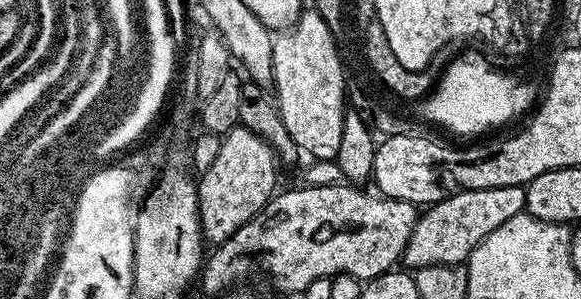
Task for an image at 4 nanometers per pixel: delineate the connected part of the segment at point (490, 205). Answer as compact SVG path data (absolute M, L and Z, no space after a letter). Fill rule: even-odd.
M513 185L512 187L488 187L487 189L463 189L460 193L454 193L435 205L429 206L419 216L416 227L412 227L412 235L406 244L406 250L402 252L401 264L407 270L413 271L429 265L462 265L470 252L500 223L508 223L512 215L523 212L526 207L526 186Z

